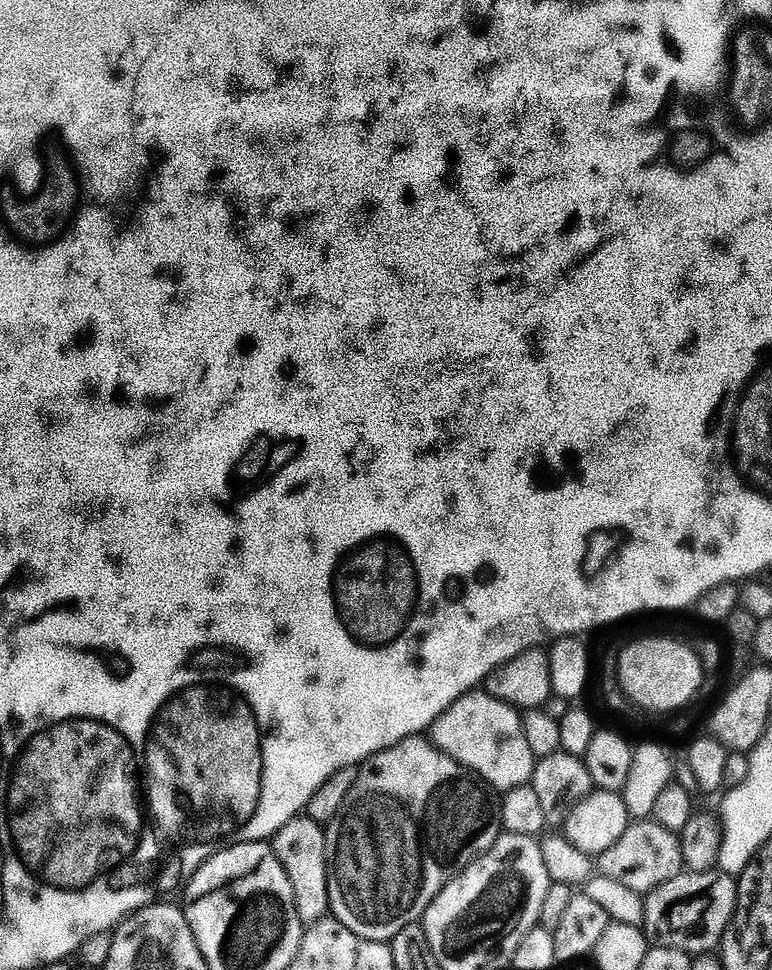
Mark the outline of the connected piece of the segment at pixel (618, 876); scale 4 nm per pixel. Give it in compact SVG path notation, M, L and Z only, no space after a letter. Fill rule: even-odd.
M632 822L629 823L626 834L622 834L622 838L624 842L619 846L620 850L617 845L614 845L598 858L599 875L614 878L614 882L622 882L622 886L630 886L630 890L647 894L662 886L667 880L673 880L681 871L680 838L669 828L664 828L663 825L655 822ZM640 858L642 858L642 878L638 874Z

